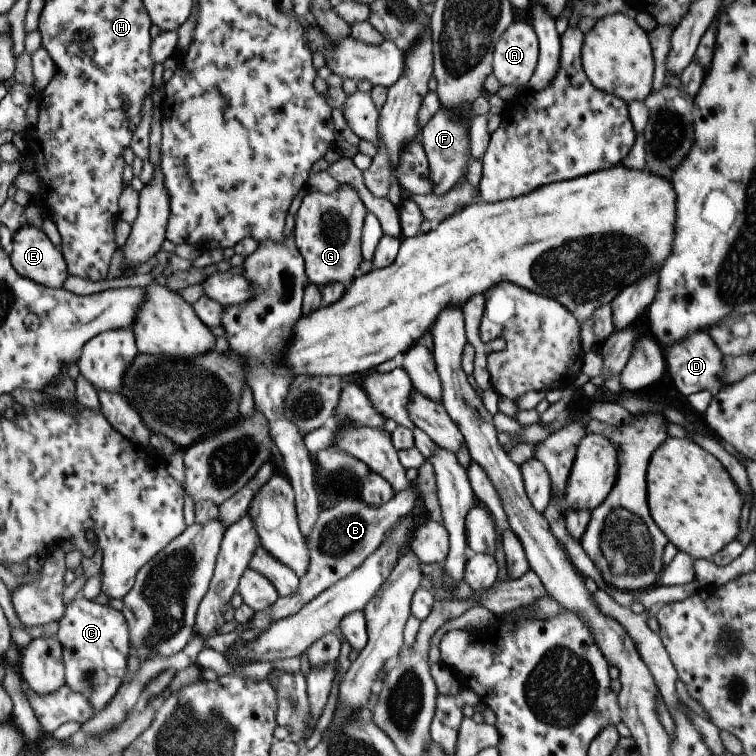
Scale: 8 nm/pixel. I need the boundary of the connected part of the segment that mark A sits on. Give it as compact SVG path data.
M513 21L493 48L492 74L500 84L525 86L538 59L538 40L532 25Z

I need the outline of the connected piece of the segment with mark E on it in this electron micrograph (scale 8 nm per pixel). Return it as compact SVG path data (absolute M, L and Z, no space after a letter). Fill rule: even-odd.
M28 224L12 233L8 257L19 276L41 286L59 288L69 275L60 251L41 229Z

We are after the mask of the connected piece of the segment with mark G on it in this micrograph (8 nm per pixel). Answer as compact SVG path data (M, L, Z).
M345 183L329 194L308 189L294 214L291 235L304 262L304 273L309 283L318 288L330 282L349 282L362 261L360 234L367 210L357 192Z

